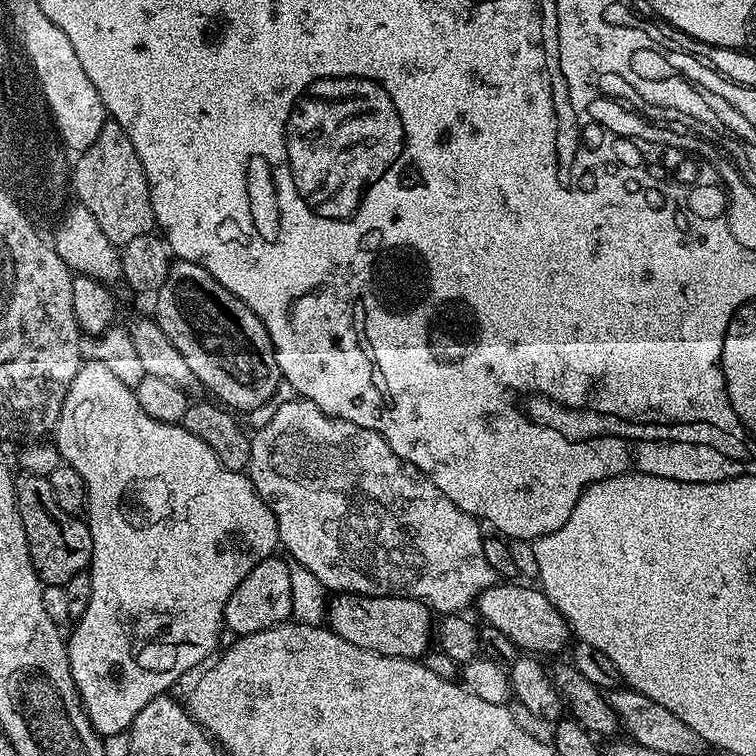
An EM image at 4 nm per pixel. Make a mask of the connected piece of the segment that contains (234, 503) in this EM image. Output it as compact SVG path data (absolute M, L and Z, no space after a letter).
M81 363L78 374L74 374L74 382L70 382L70 390L66 390L62 414L54 429L54 443L60 451L61 461L78 470L78 474L82 474L82 482L86 482L86 523L92 539L90 602L86 606L86 614L82 614L75 621L76 629L73 630L72 637L69 635L66 640L70 674L74 678L80 701L84 704L94 730L101 738L109 738L108 736L116 736L119 732L120 735L127 733L138 710L142 710L146 702L156 696L165 695L169 691L168 687L179 676L186 675L191 668L199 669L209 659L207 656L215 650L216 643L220 640L220 632L222 633L224 628L224 611L226 602L230 602L230 594L234 594L238 582L242 582L242 578L246 578L246 574L250 574L250 570L254 570L258 562L267 560L277 551L278 537L274 514L257 494L255 486L244 472L229 472L224 468L222 462L218 462L218 454L214 454L214 450L210 450L210 446L206 446L202 438L194 438L194 434L190 434L190 430L186 430L183 423L166 424L158 422L156 418L150 418L150 414L146 414L146 410L138 406L138 398L132 386L122 382L106 363L93 363Z

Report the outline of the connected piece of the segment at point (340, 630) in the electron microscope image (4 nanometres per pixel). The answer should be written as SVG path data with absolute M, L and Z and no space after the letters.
M333 595L326 604L326 624L333 634L356 648L403 660L423 657L434 640L433 613L427 604L409 596Z

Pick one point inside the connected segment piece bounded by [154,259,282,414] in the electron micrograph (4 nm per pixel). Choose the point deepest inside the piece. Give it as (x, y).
(228, 349)

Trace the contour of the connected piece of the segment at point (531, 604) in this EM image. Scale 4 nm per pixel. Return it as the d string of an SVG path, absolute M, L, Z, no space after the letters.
M497 582L476 599L474 608L480 611L483 623L494 630L502 630L502 634L506 634L506 638L510 638L517 649L524 651L525 648L528 651L525 653L560 652L564 647L565 651L570 644L570 629L554 602L550 602L550 598L546 598L539 587L524 582L512 583L516 582Z

